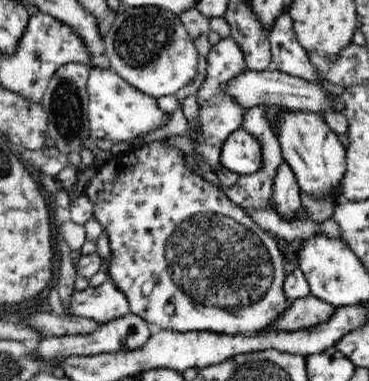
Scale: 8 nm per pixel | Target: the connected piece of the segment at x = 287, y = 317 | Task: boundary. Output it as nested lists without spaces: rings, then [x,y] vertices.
[[[313,293],[303,298],[291,300],[289,308],[279,316],[277,322],[267,326],[258,334],[267,331],[294,331],[317,326],[321,322],[327,322],[335,314],[336,306],[317,298]]]

